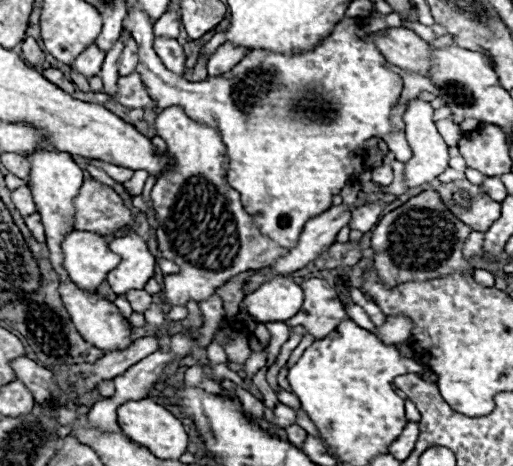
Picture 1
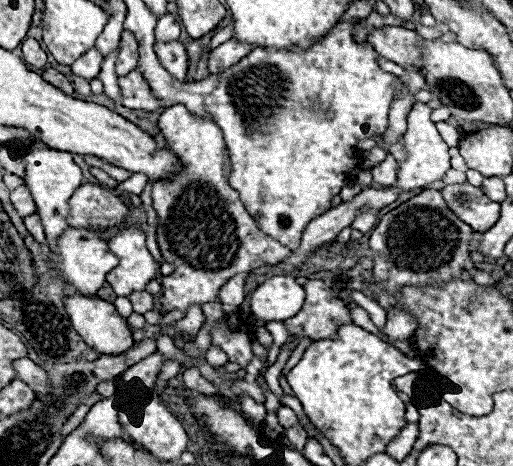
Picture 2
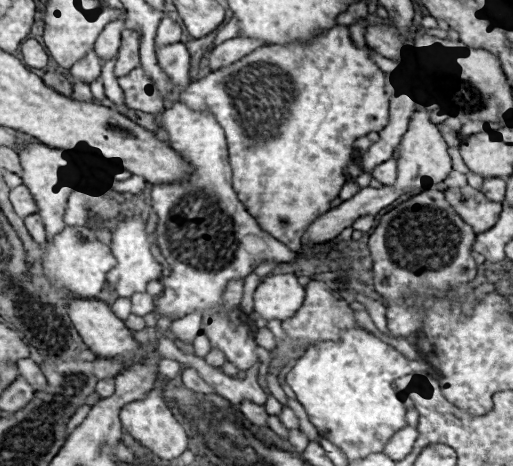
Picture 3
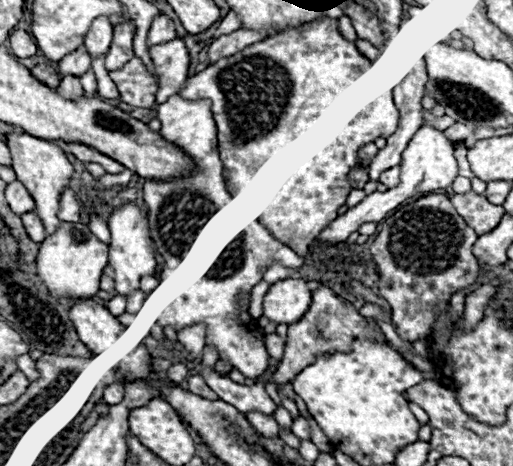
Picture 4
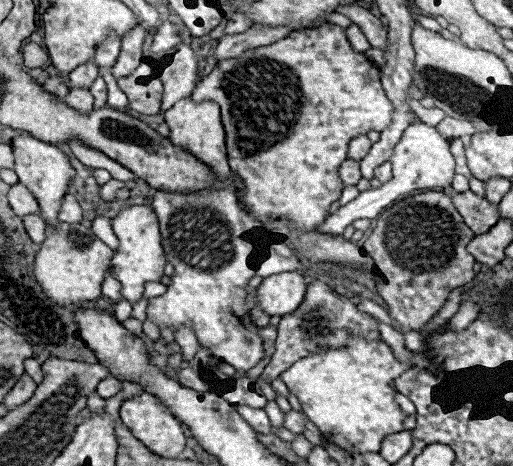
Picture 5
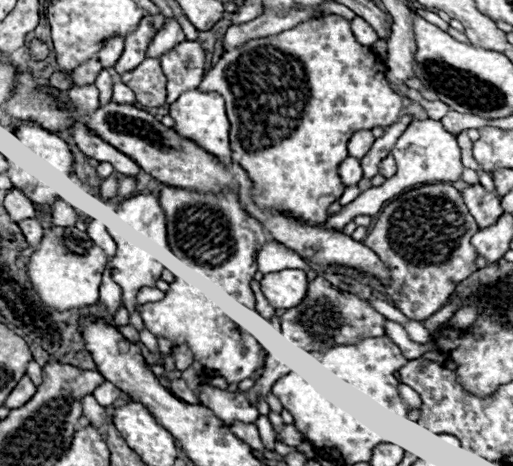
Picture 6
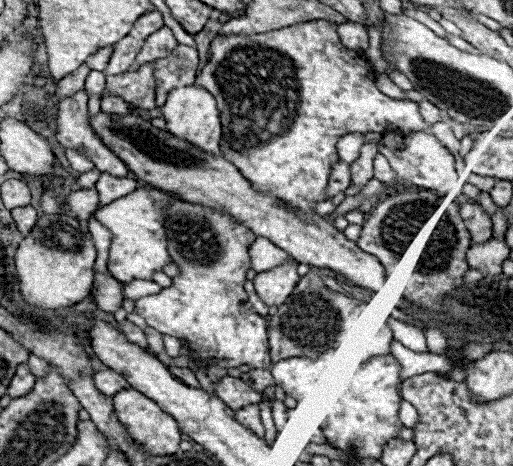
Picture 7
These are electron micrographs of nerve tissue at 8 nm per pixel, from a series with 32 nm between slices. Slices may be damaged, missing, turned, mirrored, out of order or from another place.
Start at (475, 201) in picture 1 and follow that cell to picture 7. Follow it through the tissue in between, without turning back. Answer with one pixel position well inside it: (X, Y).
(479, 222)

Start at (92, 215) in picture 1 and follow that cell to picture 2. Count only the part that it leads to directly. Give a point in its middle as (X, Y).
(92, 208)

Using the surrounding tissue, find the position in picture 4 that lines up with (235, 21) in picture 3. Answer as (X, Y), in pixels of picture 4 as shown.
(231, 17)

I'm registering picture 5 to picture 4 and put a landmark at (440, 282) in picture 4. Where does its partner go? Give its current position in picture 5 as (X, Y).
(437, 279)

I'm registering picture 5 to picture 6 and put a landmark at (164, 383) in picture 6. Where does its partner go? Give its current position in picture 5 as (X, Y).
(171, 373)

